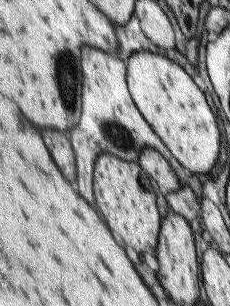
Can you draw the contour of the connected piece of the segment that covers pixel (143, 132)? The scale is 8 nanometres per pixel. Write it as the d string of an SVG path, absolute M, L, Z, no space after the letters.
M85 45L80 50L82 73L81 118L73 130L68 131L72 137L73 147L77 151L77 187L81 187L81 195L95 203L93 187L95 187L95 166L100 156L105 153L115 155L124 161L138 162L141 149L152 148L159 151L171 165L173 171L181 179L181 184L188 183L188 172L179 164L173 153L165 147L159 135L151 129L145 117L135 106L129 89L125 63L117 57L107 55L105 51Z

